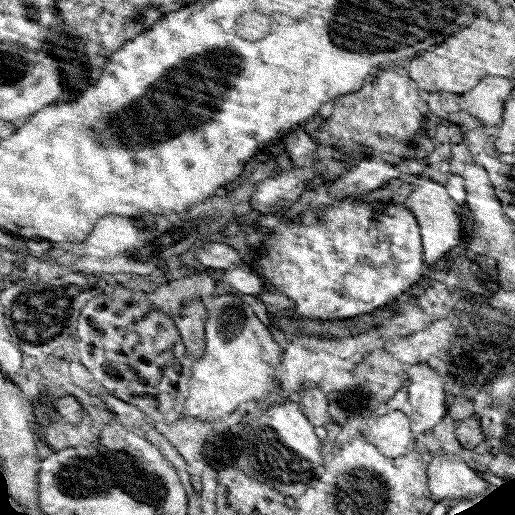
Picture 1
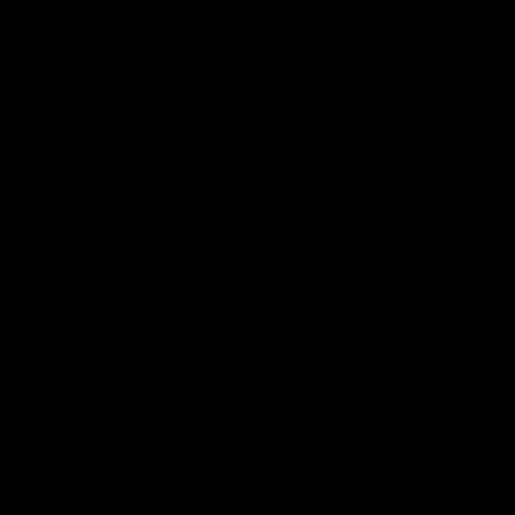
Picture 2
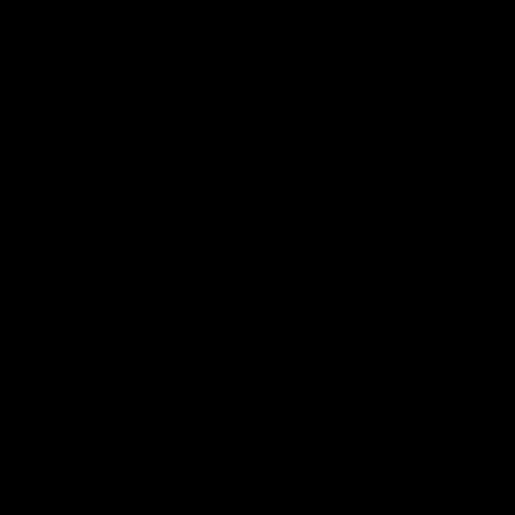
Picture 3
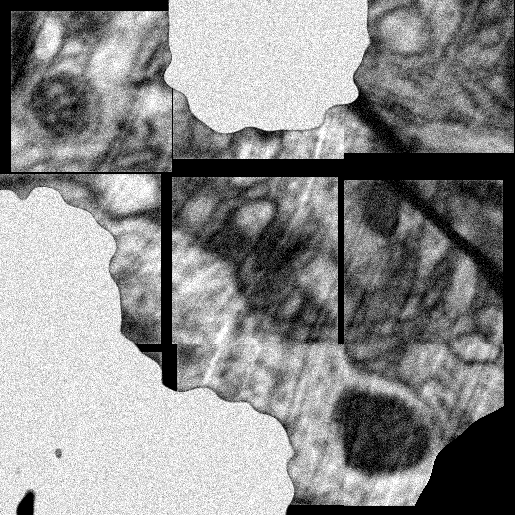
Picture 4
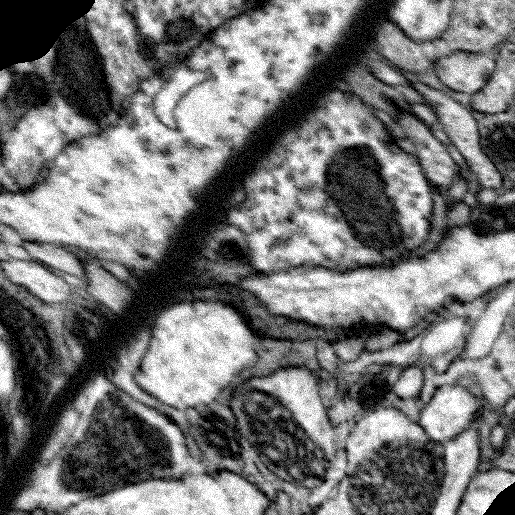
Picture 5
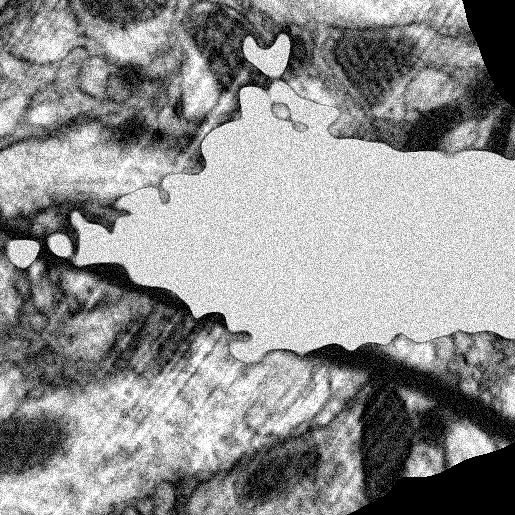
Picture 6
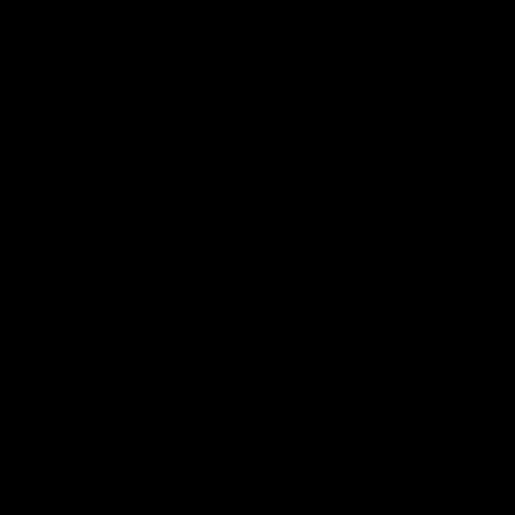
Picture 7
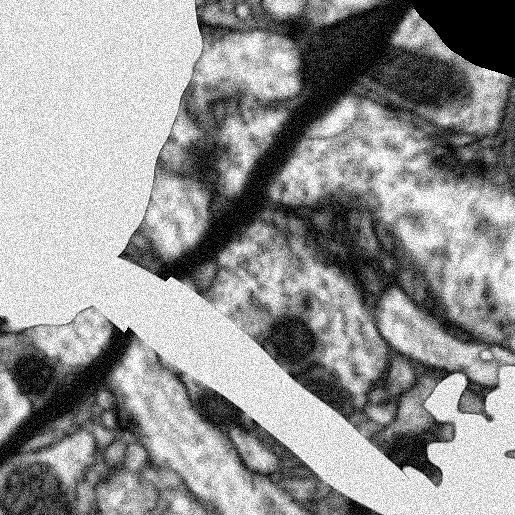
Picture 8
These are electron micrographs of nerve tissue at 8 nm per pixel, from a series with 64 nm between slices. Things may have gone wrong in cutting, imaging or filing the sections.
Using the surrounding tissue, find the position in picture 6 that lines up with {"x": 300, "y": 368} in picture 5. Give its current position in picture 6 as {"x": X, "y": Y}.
{"x": 190, "y": 111}

